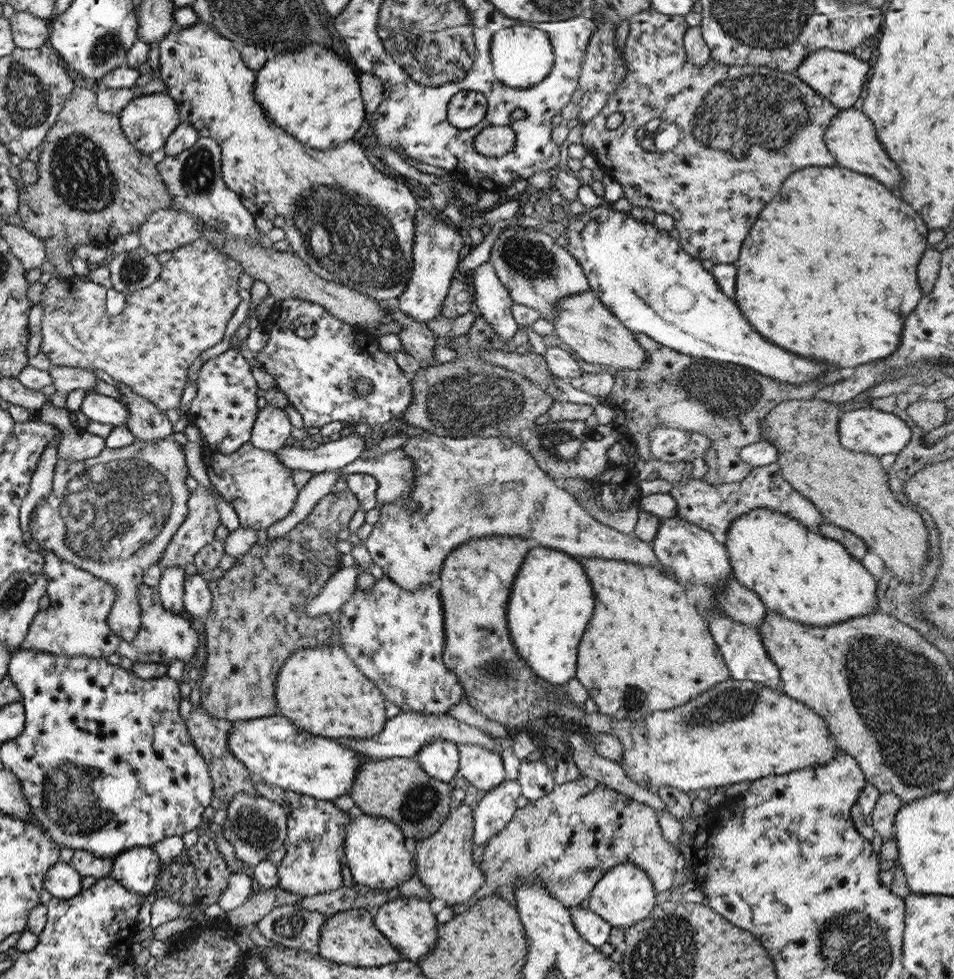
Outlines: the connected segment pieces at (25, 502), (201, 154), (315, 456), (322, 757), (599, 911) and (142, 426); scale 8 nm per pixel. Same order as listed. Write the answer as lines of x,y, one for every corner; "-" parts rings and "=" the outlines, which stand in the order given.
54,437
47,448
41,452
39,462
37,462
36,470
32,475
29,483
28,491
23,497
19,512
18,521
20,528
28,534
27,526
31,522
33,508
41,502
44,495
47,495
52,489
52,477
55,471
55,464
57,463
57,438
=
199,137
177,155
165,155
163,163
156,164
157,172
165,184
170,197
170,210
160,209
147,216
145,223
135,232
139,236
139,246
151,255
172,252
174,249
202,238
202,229
208,227
220,233
225,239
249,240
253,246
259,245
262,234
255,228
255,217
239,201
223,182
220,173
220,148
211,138
=
373,424
369,428
368,435
357,436
352,432
335,441
320,443
311,449
305,449
291,441
291,446
285,444
274,454
289,470
299,469
319,474
324,471
337,471
341,466
353,462
359,458
359,453
365,450
367,440
371,440
370,447
375,448
382,437
384,434
380,426
=
279,714
249,721
233,722
233,728
229,731
228,752
231,752
235,759
239,759
245,765
245,769
253,772
269,786
279,786
285,791
296,792
317,800
333,801
338,796
349,794
351,780
355,778
357,768
369,761
360,754
356,754
351,748
341,745
338,740
325,739
321,736
313,737
311,734
299,730
297,726
289,726
289,720
=
623,862
621,865
610,868
595,883
588,896
588,908
597,916
600,916
610,926
623,927
631,926
643,920
653,911
653,905
658,901
655,898
653,885
647,874
637,868
631,862
=
116,384
115,387
119,391
117,400
121,405
125,405
125,409
129,409
129,418
125,426
136,440
153,444
173,433
171,422
153,403
138,396
123,384

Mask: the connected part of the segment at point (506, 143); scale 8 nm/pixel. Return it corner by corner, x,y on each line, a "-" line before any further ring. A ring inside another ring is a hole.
506,126
485,127
477,131
471,146
483,156
503,156
515,146
515,133

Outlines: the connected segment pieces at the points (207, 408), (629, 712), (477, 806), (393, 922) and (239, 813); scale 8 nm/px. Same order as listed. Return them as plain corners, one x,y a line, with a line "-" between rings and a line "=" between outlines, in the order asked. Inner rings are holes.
228,348
217,357
208,359
199,366
195,379
195,396
187,411
187,420
190,426
198,429
207,452
231,454
249,440
250,421
253,420
253,416
258,411
257,406
255,406
257,385
251,376
251,371
249,371
250,365
251,363
241,355
239,350
=
599,557
576,559
593,588
595,606
577,648
574,677
587,690
598,713
611,715
615,721
635,721
651,712
686,704
694,696
729,678
706,620
689,601
681,584
639,563
=
505,780
495,788
476,795
471,810
474,843
484,844
511,821
517,809
515,800
519,796
521,793
516,780
=
395,897
376,908
373,908
373,922
375,928
391,943
391,947
402,958
415,963
418,962
429,950
433,949
437,940
436,915
429,910
429,900
421,897
=
243,792
236,794
227,805
227,818
221,830
225,839
232,845
237,860
253,867
271,852
281,849
286,839
286,818
281,806
259,795
249,796

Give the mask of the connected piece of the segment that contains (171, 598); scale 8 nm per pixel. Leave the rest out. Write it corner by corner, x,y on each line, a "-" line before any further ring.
169,565
160,572
160,579
157,584
157,592
163,609
177,613
183,613
183,581
185,572
177,565

